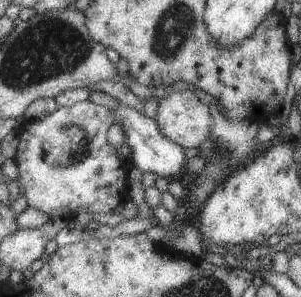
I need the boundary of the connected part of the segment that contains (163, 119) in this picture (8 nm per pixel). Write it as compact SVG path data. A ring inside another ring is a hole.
M191 89L176 91L158 103L156 121L164 136L184 148L201 148L212 134L214 118Z

